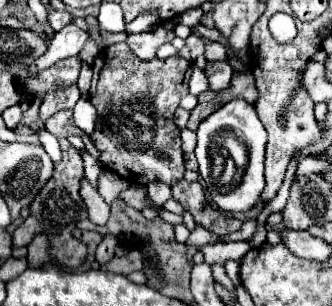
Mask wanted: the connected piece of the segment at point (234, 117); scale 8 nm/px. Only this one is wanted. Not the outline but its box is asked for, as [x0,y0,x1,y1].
[196,98,266,212]

